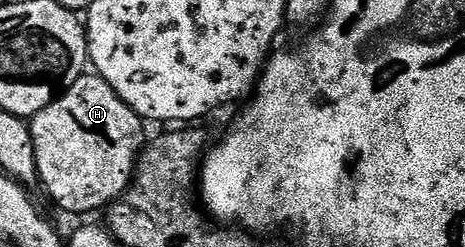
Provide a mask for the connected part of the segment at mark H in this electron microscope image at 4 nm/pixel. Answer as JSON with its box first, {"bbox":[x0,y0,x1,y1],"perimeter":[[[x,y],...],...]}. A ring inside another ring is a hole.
{"bbox":[28,73,146,215],"perimeter":[[[96,73],[80,75],[67,90],[62,91],[52,103],[48,103],[38,115],[32,116],[28,124],[34,139],[35,161],[37,162],[40,186],[65,211],[73,215],[89,215],[108,208],[129,190],[137,170],[137,156],[146,142],[146,124]]]}

